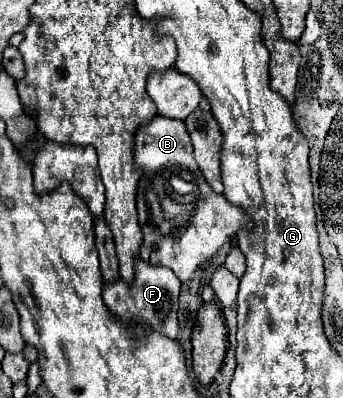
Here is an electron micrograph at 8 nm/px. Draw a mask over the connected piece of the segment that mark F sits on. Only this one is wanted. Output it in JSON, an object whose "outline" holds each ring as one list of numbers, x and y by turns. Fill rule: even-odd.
{"outline":[[142,259,134,261,134,281,126,283,122,277,104,281,104,303,106,307,124,321,140,321,166,337,176,339,178,335,178,293,180,279,166,267,150,267]]}

